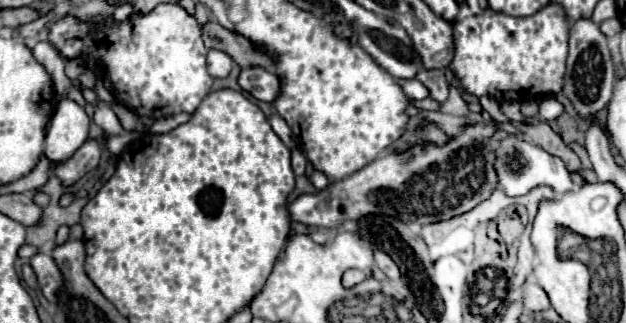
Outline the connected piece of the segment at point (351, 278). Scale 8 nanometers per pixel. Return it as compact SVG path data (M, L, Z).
M346 270L344 276L342 276L344 286L356 286L362 280L366 280L366 274L362 270Z

